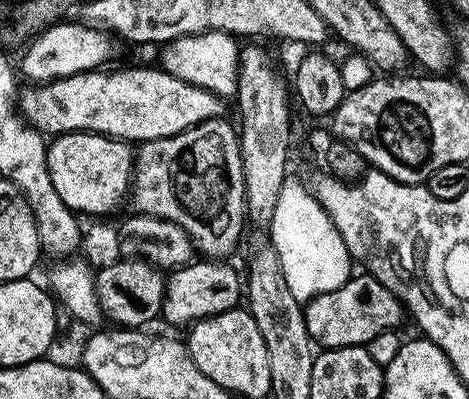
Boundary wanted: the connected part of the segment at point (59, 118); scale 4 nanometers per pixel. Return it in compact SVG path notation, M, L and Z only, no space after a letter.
M138 65L135 69L114 69L111 73L102 73L106 71L91 71L88 73L77 73L76 75L68 75L67 77L61 77L55 81L48 81L45 83L30 83L25 87L26 90L19 92L16 97L16 108L27 123L34 126L39 133L43 135L61 135L64 133L102 133L106 137L112 137L119 141L125 141L127 143L141 143L143 141L155 141L156 139L164 139L165 137L171 137L174 134L178 134L182 130L186 130L194 125L207 121L210 118L223 118L226 113L227 102L218 97L212 92L208 92L207 89L196 87L194 84L185 83L182 79L176 79L170 73L167 73L165 69L161 67L155 67L155 69L149 69L146 65Z

